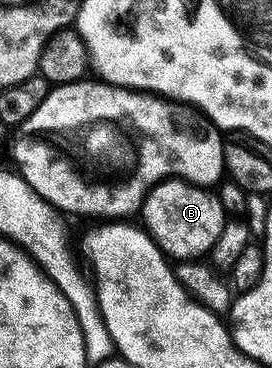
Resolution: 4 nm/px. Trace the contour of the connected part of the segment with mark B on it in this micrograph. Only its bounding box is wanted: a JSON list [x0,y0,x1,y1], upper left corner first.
[143,178,226,262]

